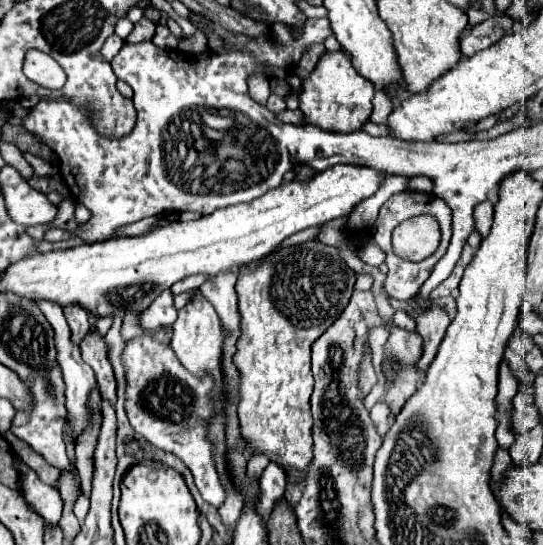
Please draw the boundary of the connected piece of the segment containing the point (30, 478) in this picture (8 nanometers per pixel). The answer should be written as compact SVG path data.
M18 459L18 467L20 467L20 481L26 503L30 503L48 523L58 523L64 507L60 493L54 487L44 485L38 479L38 475L32 469L28 469L20 459Z

